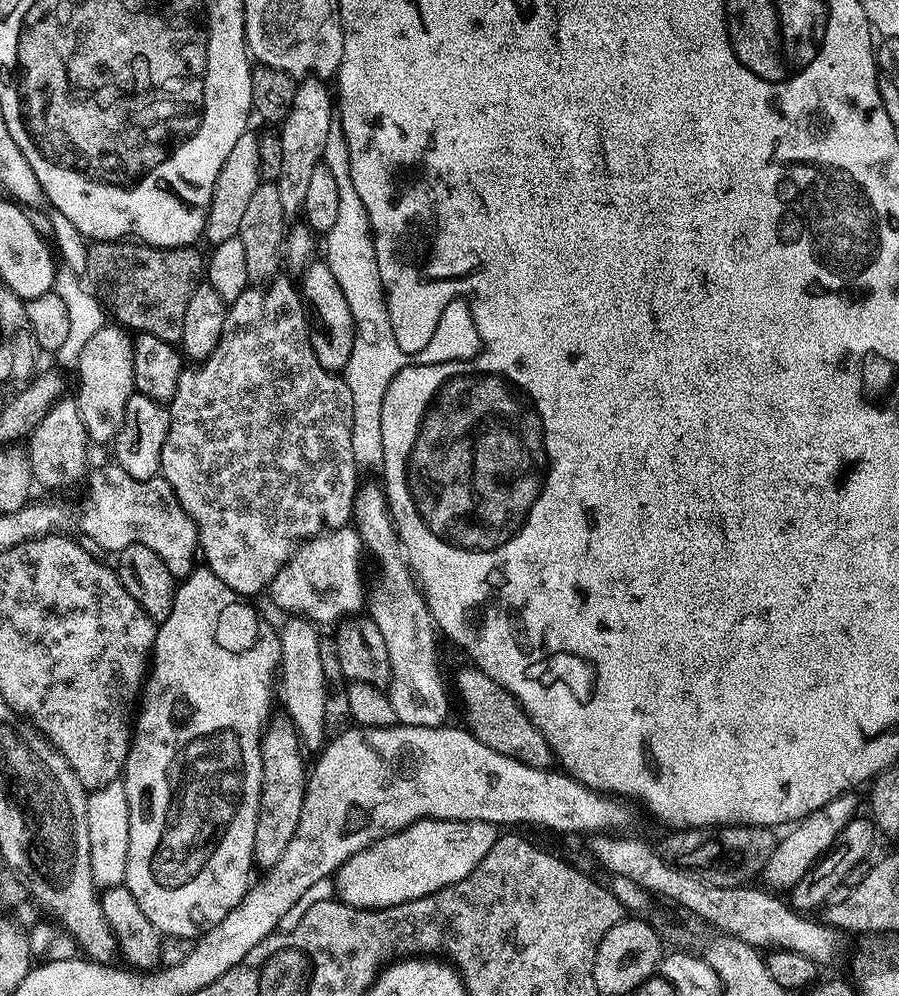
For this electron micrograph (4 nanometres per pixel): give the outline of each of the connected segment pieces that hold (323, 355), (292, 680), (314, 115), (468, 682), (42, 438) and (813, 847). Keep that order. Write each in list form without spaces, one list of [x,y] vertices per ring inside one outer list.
[[[313,259],[303,269],[304,281],[299,281],[298,291],[305,305],[310,306],[310,342],[314,346],[314,354],[318,358],[318,362],[322,362],[326,371],[340,374],[350,362],[350,350],[354,350],[356,327],[354,326],[354,318],[350,314],[350,306],[346,303],[346,294],[342,294],[342,290],[338,287],[338,281],[334,278],[334,273],[331,272],[328,263],[319,259]]]
[[[293,619],[293,624],[279,629],[280,633],[280,666],[278,669],[278,696],[284,699],[284,708],[288,711],[287,719],[296,727],[303,747],[319,749],[326,740],[324,719],[326,718],[326,698],[330,691],[324,679],[322,658],[318,646],[322,639],[317,625],[303,619]]]
[[[306,82],[297,87],[294,94],[294,106],[290,110],[290,114],[282,122],[281,128],[284,129],[279,129],[278,132],[282,142],[282,170],[284,171],[278,183],[280,185],[280,193],[282,194],[282,210],[285,217],[288,218],[292,218],[295,212],[297,215],[303,209],[306,202],[306,190],[310,187],[310,174],[314,174],[314,170],[324,159],[326,134],[330,134],[330,122],[334,118],[334,96],[331,91],[328,93],[324,88],[327,87],[318,82]]]
[[[467,667],[461,670],[458,682],[468,710],[468,726],[474,731],[476,740],[490,750],[503,756],[512,756],[531,768],[551,769],[554,764],[552,747],[546,742],[542,730],[534,726],[534,722],[515,696],[510,695],[502,686],[498,686],[498,682],[491,680],[479,668]]]
[[[57,399],[26,440],[26,451],[32,463],[35,483],[45,484],[48,488],[70,483],[75,478],[76,472],[82,471],[88,464],[88,448],[90,449],[88,432],[84,429],[75,399],[64,399]]]
[[[845,794],[826,802],[818,810],[814,810],[808,816],[795,821],[787,829],[785,836],[779,837],[774,854],[770,854],[770,862],[766,862],[762,873],[762,880],[769,889],[780,890],[784,888],[790,890],[797,884],[803,876],[809,875],[812,869],[816,867],[817,860],[832,849],[832,843],[846,830],[846,826],[857,815],[855,795]]]

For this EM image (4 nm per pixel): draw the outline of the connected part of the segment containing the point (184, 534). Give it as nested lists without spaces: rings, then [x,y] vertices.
[[[114,464],[111,467],[110,477],[94,474],[89,478],[82,507],[76,502],[66,502],[56,497],[31,503],[32,508],[52,508],[52,524],[46,525],[46,533],[52,534],[59,530],[68,534],[71,533],[70,530],[78,529],[80,533],[92,538],[98,547],[112,554],[118,554],[126,546],[142,544],[162,558],[167,569],[177,580],[187,577],[194,570],[192,562],[194,554],[197,555],[198,552],[199,536],[196,533],[196,524],[188,516],[176,492],[163,476],[146,480],[134,479],[119,465]]]

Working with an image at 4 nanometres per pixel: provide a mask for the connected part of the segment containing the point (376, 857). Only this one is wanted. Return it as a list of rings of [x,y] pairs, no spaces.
[[[419,820],[395,836],[384,836],[377,844],[351,856],[338,873],[339,899],[355,908],[371,910],[398,906],[407,900],[434,894],[466,878],[466,874],[470,874],[470,870],[474,870],[474,866],[478,866],[486,854],[490,854],[490,846],[494,846],[497,835],[497,825],[481,820]]]

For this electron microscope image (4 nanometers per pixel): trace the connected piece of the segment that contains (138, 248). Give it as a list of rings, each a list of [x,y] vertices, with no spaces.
[[[134,240],[93,241],[87,250],[85,277],[112,308],[119,325],[178,344],[187,303],[204,274],[204,258],[196,250],[192,246],[158,248]]]

